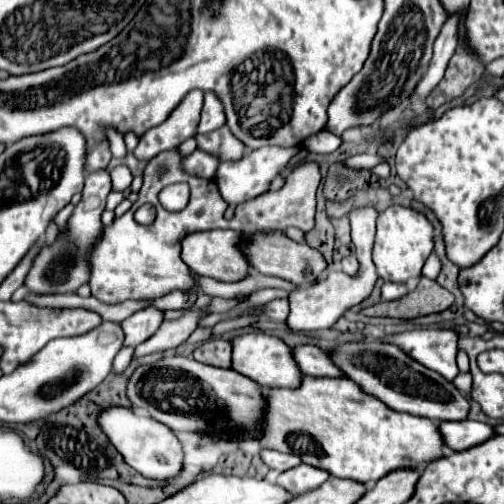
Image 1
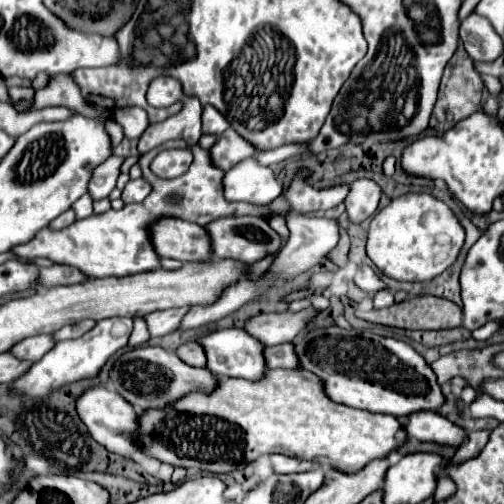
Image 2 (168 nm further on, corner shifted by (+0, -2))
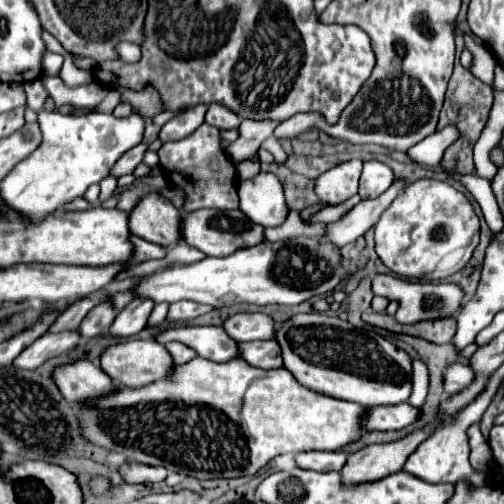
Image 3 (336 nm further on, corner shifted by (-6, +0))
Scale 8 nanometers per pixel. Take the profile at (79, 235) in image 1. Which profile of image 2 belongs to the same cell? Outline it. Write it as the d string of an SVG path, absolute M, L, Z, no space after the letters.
M111 155L107 161L103 161L89 181L89 195L93 201L101 201L109 197L109 193L115 189L115 181L119 177L119 167L123 163L123 157Z

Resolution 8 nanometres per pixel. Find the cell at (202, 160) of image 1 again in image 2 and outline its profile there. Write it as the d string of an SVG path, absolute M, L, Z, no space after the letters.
M227 129L217 143L209 149L213 157L213 165L217 165L221 171L229 171L239 161L251 157L255 153L255 147L249 145L241 135L237 135L233 129Z

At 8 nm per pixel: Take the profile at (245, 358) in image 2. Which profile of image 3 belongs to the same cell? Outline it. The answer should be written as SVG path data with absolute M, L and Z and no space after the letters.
M171 327L159 331L155 335L155 341L159 341L161 345L179 341L191 347L199 357L219 363L239 357L237 343L223 331L223 327Z

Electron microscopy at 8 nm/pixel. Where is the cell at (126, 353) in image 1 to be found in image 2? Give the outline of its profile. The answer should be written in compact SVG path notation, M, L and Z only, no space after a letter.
M137 317L135 319L135 329L133 329L133 333L131 333L131 339L129 339L129 347L131 349L135 349L135 347L141 347L141 345L145 345L149 341L149 333L147 333L147 327L145 327L145 323Z

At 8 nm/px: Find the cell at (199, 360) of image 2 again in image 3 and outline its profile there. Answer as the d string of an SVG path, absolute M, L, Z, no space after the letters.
M167 343L167 351L171 353L171 359L173 359L175 365L183 365L197 355L193 349L185 347L183 343Z

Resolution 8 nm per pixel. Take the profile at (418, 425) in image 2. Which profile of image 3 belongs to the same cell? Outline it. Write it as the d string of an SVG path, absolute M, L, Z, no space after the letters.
M399 403L395 407L367 407L367 431L393 431L411 425L419 409L407 403Z

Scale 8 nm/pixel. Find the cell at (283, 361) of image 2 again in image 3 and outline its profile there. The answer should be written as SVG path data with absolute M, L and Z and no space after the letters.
M275 339L239 343L239 355L249 365L259 367L259 369L279 369L279 367L283 367L281 349L279 349L279 343Z

